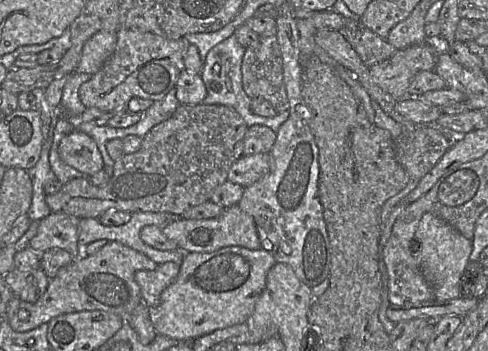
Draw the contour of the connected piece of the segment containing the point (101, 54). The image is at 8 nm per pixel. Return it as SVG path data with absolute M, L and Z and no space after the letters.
M101 31L93 35L85 43L74 73L94 75L114 52L116 41L117 32Z

